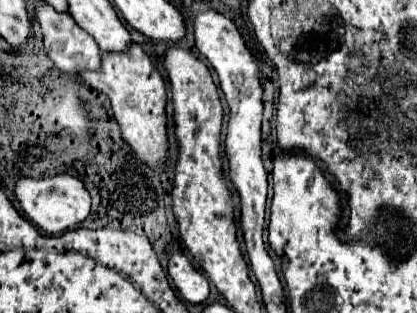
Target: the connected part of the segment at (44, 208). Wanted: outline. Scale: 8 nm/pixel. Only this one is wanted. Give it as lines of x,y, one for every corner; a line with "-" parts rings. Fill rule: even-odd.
56,175
46,179
30,179
18,177
16,179
16,199
30,221
34,221
40,229
48,235
64,233
70,227
82,223
90,213
90,193
84,183
72,175

